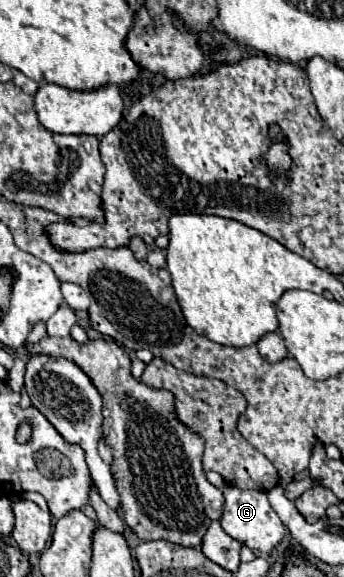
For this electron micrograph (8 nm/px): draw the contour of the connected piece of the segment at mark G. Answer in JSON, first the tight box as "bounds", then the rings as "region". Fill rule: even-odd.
{"bounds":[221,485,285,553],"region":[[[229,485],[223,489],[223,495],[225,495],[225,507],[221,515],[221,527],[227,535],[231,535],[233,539],[241,541],[243,545],[247,545],[257,553],[269,553],[283,539],[285,527],[283,523],[279,523],[279,515],[275,515],[273,507],[269,505],[267,493],[247,491]]]}

